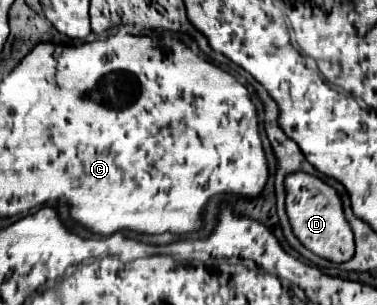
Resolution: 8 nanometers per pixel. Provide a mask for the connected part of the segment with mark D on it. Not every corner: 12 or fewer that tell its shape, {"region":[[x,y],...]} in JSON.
{"region":[[295,171],[285,207],[295,237],[345,263],[353,231],[333,187]]}

